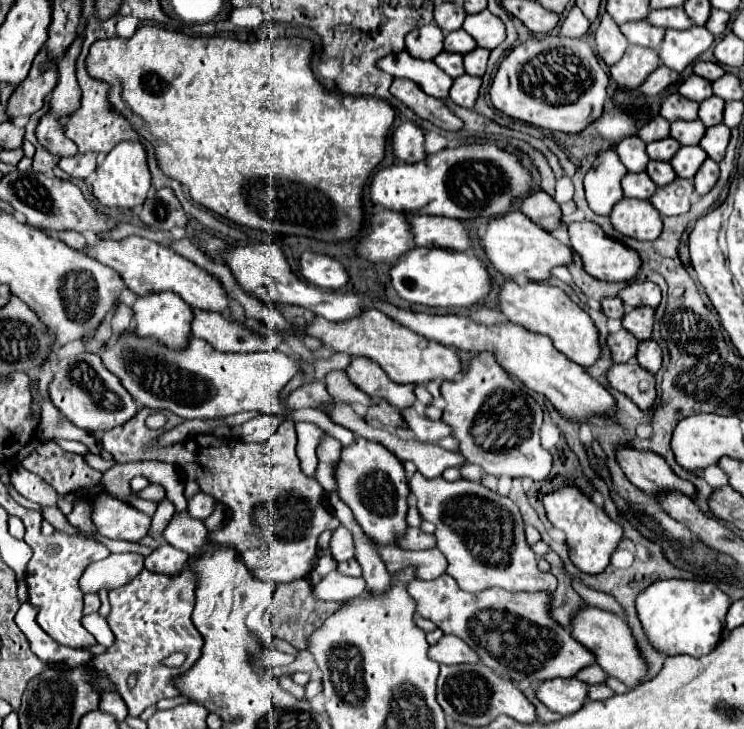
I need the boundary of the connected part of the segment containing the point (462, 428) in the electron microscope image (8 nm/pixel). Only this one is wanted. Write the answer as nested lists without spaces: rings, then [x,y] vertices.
[[[479,354],[469,364],[469,370],[461,380],[443,382],[441,394],[445,398],[443,420],[453,426],[453,436],[459,440],[461,454],[467,462],[481,466],[487,474],[493,476],[511,476],[511,478],[531,478],[535,482],[545,480],[551,472],[551,454],[539,442],[539,428],[543,422],[541,406],[523,390],[519,388],[501,366],[497,366],[493,354]]]

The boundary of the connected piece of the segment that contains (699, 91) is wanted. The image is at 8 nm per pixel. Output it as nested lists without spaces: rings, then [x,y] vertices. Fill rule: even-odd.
[[[691,74],[681,86],[679,86],[679,94],[687,100],[693,100],[693,102],[703,102],[707,100],[709,96],[713,96],[713,90],[711,90],[711,82],[705,82],[705,78],[697,76],[697,74]]]

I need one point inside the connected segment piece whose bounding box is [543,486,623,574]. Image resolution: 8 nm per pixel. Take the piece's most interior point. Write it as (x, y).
(592, 536)

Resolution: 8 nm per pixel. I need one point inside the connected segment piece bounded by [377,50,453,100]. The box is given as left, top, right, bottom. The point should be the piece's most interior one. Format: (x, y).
(433, 81)

